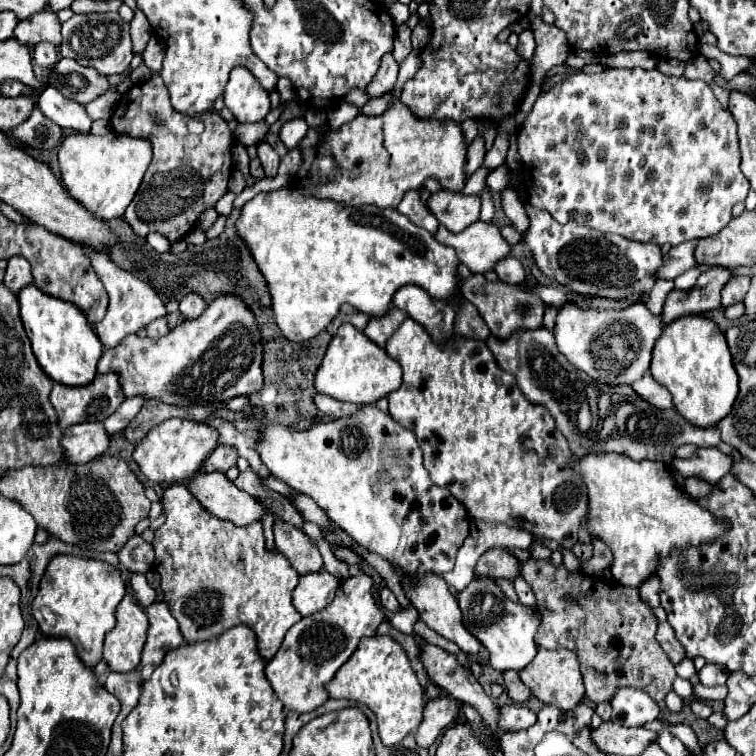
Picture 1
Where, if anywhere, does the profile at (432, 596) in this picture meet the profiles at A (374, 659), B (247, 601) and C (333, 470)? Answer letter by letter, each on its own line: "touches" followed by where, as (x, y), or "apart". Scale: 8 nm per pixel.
A: apart
B: apart
C: touches (424, 575)

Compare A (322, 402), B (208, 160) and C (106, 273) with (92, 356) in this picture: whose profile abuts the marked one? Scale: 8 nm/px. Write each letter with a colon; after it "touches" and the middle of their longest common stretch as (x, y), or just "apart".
A: apart
B: apart
C: touches (98, 337)

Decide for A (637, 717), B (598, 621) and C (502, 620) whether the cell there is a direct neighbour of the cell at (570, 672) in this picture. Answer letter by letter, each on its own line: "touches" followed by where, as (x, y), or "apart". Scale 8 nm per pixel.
A: apart
B: touches (577, 663)
C: touches (530, 661)

